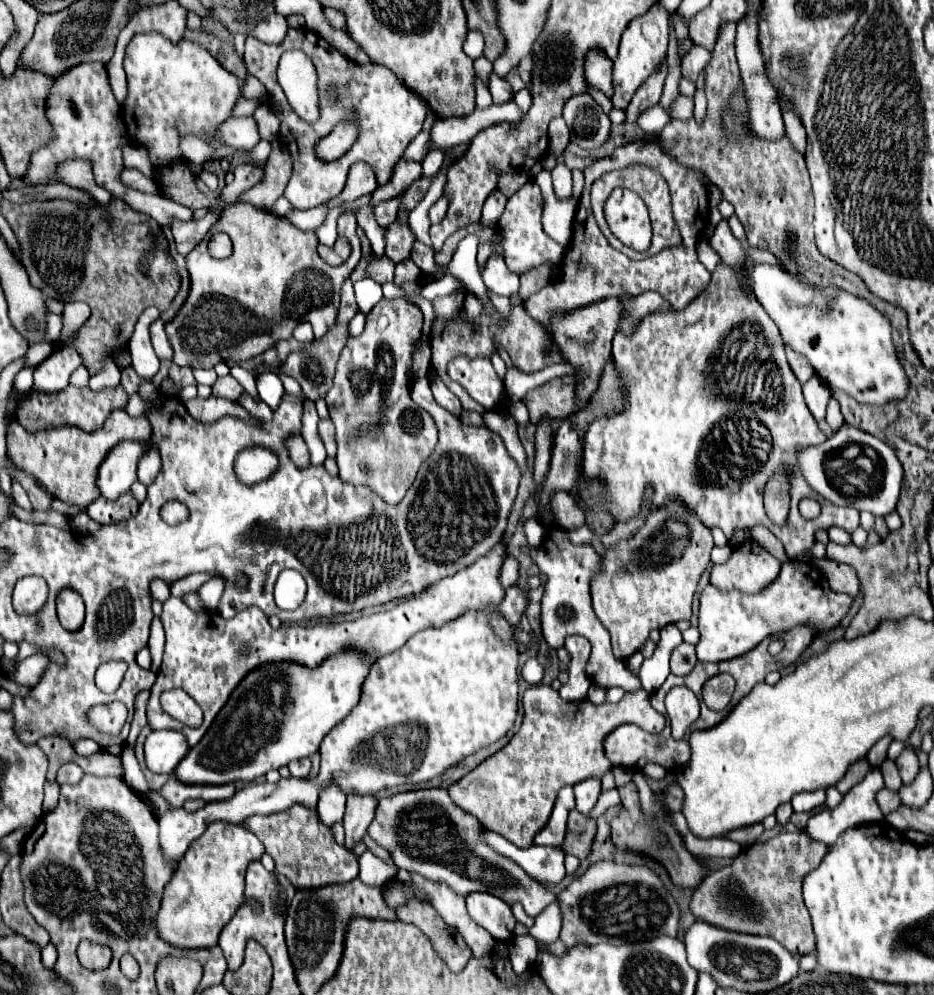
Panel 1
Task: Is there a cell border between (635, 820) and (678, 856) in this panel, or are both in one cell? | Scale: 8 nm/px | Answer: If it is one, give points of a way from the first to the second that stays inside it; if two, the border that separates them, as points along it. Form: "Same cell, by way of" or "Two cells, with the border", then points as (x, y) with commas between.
Same cell, by way of (658, 838)

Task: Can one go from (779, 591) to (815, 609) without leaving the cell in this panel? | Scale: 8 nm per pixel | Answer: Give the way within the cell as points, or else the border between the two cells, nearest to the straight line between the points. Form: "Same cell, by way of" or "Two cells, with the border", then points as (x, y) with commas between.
Same cell, by way of (812, 606)

